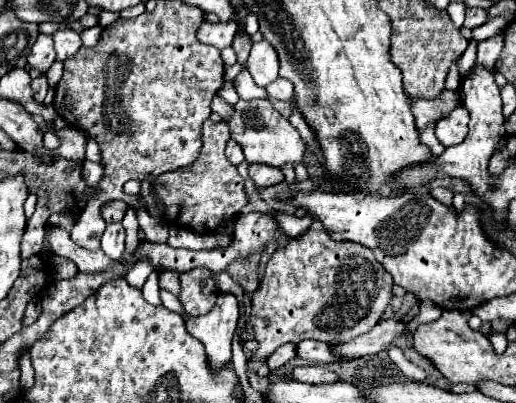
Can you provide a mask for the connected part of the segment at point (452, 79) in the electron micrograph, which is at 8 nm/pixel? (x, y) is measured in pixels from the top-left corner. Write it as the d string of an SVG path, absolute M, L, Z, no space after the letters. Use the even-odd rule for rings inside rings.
M459 56L459 58L457 58L457 60L455 60L453 64L451 65L449 74L445 80L446 89L456 91L458 90L461 84L461 79L460 79L459 72L458 72L458 63L461 57L462 56Z

